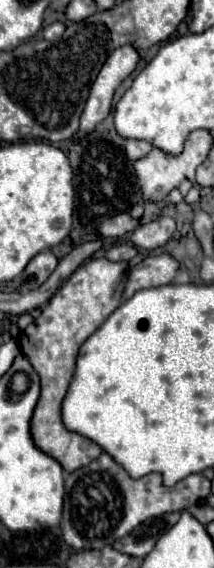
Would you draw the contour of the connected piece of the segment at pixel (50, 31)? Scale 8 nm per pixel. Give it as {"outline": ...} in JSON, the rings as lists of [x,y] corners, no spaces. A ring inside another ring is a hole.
{"outline":[[[57,21],[57,23],[51,23],[51,25],[43,27],[41,35],[43,35],[43,39],[47,39],[47,41],[53,41],[53,39],[61,37],[61,33],[63,33],[63,31],[65,31],[65,25]]]}

